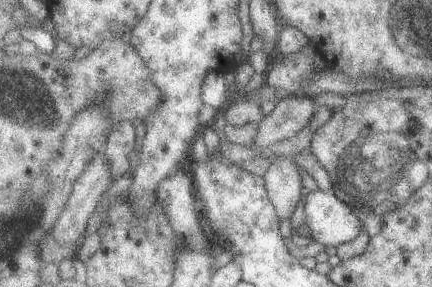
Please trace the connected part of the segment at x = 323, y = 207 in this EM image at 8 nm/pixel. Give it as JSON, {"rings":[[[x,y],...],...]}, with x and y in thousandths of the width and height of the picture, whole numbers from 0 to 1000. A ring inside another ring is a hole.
{"rings":[[[722,666],[711,686],[708,742],[722,791],[722,833],[757,861],[785,864],[819,840],[843,798],[843,770],[815,735],[815,721],[775,672]]]}

